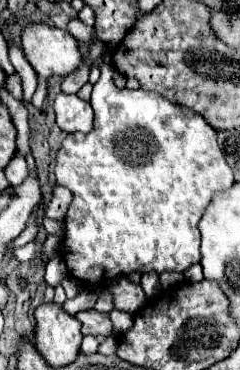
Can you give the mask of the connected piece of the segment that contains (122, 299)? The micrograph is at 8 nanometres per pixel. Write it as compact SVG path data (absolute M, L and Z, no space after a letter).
M117 277L109 285L109 289L113 291L113 297L115 297L115 309L127 311L127 313L139 311L147 301L145 291L141 289L141 285L129 283L125 277Z

